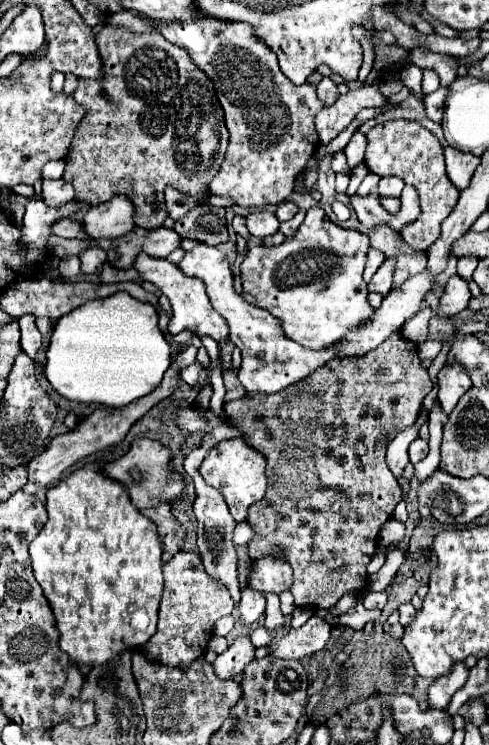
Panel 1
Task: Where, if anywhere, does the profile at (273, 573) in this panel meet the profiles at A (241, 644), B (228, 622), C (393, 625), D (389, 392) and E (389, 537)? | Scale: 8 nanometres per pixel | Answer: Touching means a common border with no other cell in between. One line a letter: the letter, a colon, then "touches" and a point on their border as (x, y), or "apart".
A: apart
B: apart
C: apart
D: touches (285, 561)
E: apart

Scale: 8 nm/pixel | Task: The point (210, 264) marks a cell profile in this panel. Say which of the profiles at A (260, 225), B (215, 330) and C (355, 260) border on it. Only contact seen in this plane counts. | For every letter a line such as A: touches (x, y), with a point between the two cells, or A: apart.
A: apart
B: touches (207, 297)
C: touches (282, 330)

